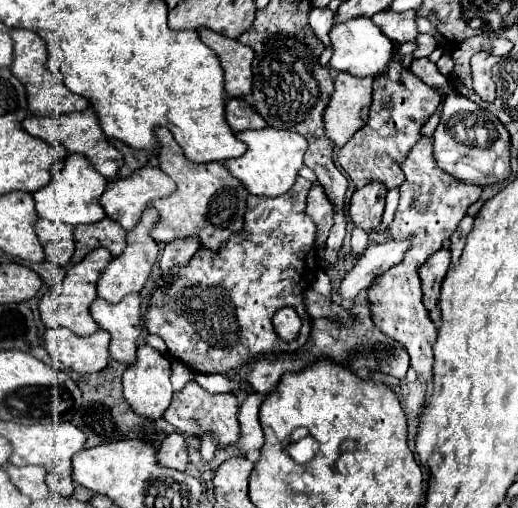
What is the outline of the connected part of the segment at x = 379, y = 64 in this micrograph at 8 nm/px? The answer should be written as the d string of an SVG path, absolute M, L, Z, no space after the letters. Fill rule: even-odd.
M353 18L343 24L337 24L329 32L331 44L333 44L333 58L331 58L331 68L349 72L353 76L365 78L365 76L381 76L385 74L385 68L389 66L389 60L395 56L393 54L393 42L385 38L385 34L369 20L369 18Z

